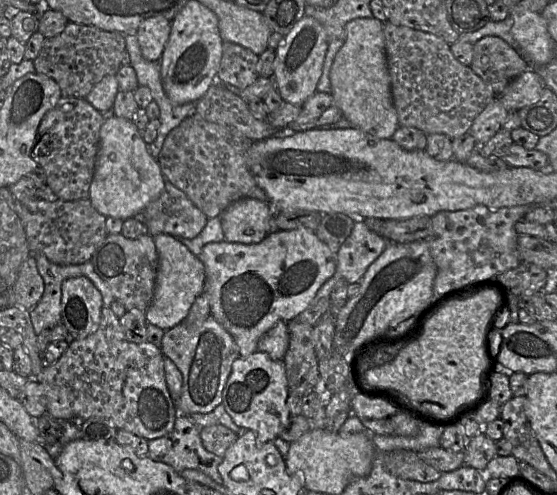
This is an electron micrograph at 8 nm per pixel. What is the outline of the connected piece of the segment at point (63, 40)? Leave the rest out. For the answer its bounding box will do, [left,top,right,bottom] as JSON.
[32,22,125,99]

